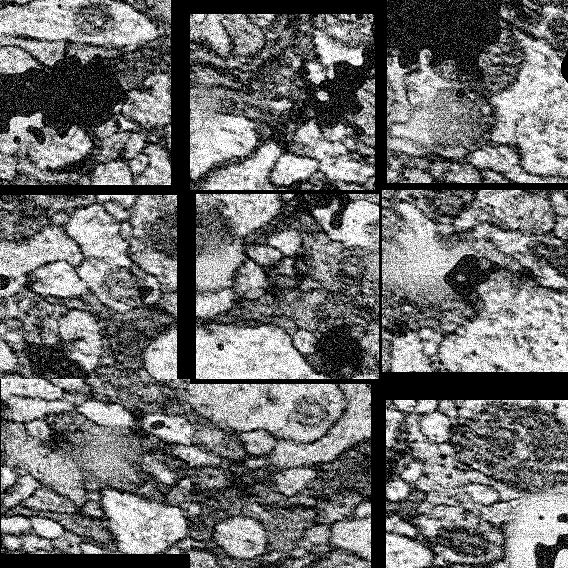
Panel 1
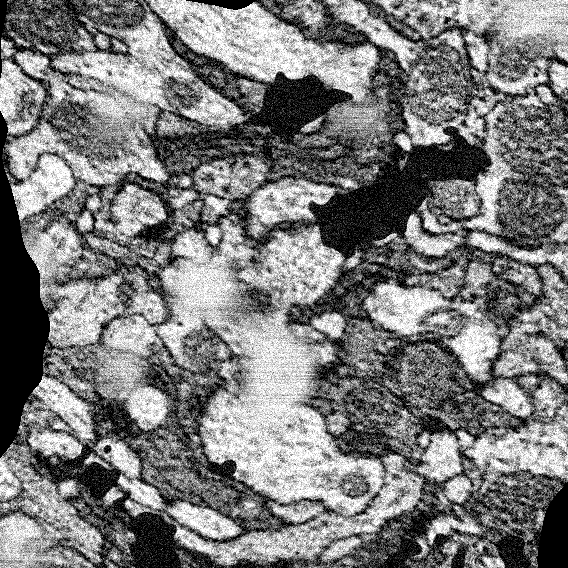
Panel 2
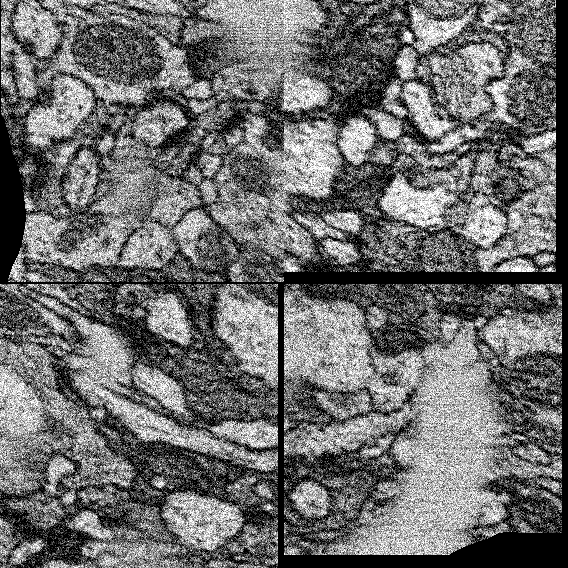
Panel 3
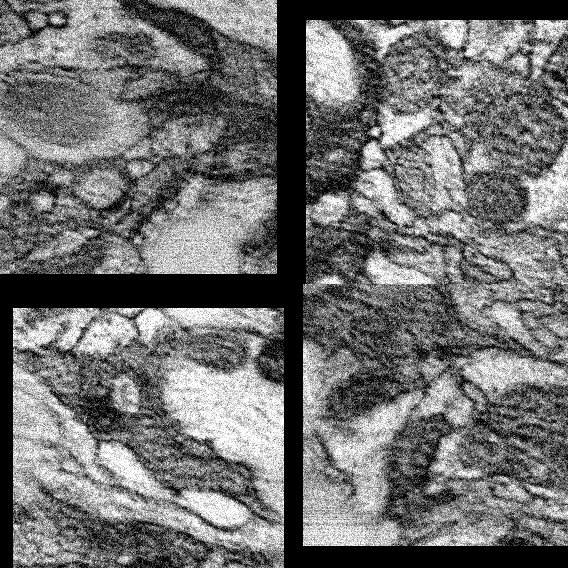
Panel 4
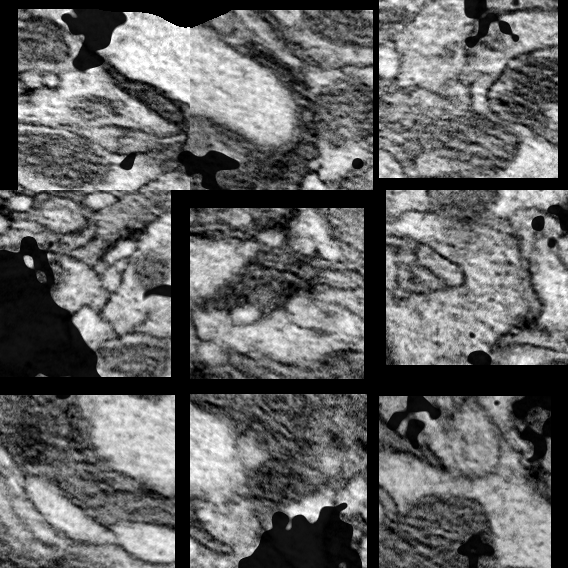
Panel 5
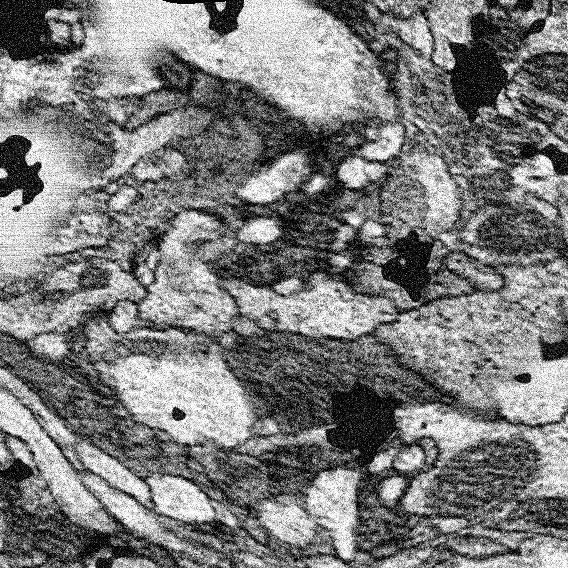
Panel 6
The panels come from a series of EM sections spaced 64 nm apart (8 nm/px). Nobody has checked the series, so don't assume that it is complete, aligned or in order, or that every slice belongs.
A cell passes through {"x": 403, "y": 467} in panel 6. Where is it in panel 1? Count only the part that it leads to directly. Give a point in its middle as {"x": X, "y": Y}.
{"x": 436, "y": 427}

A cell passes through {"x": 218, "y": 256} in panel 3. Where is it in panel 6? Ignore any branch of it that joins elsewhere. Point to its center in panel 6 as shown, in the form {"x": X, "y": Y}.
{"x": 123, "y": 317}

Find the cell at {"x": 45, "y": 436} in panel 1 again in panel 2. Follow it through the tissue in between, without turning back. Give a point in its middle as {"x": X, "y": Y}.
{"x": 70, "y": 489}

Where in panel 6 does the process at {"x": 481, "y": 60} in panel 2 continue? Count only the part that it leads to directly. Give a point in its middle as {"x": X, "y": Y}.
{"x": 416, "y": 33}

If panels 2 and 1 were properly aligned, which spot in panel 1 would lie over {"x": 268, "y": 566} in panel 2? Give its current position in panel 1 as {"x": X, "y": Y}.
{"x": 234, "y": 493}

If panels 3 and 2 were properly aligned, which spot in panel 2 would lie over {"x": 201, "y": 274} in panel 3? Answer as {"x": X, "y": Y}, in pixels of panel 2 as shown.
{"x": 184, "y": 368}

